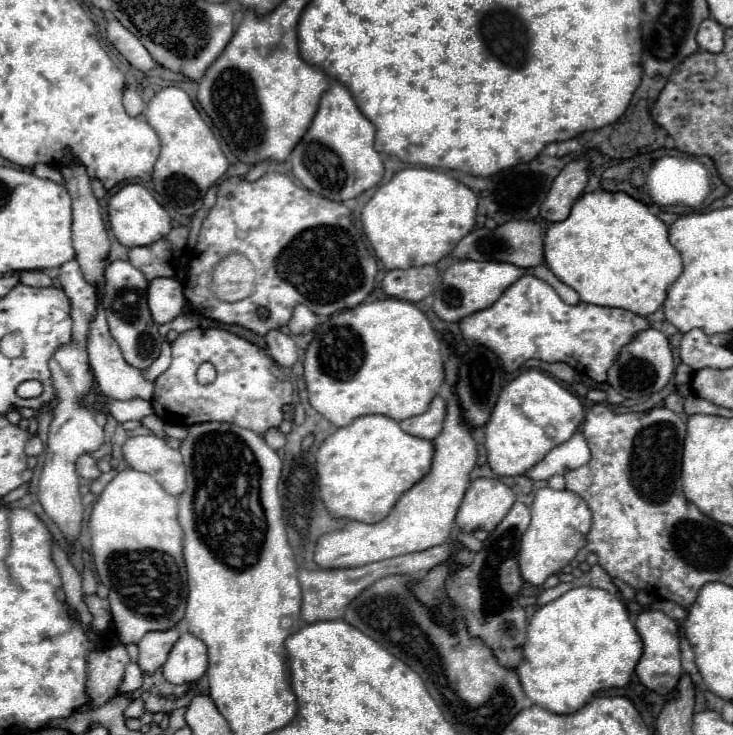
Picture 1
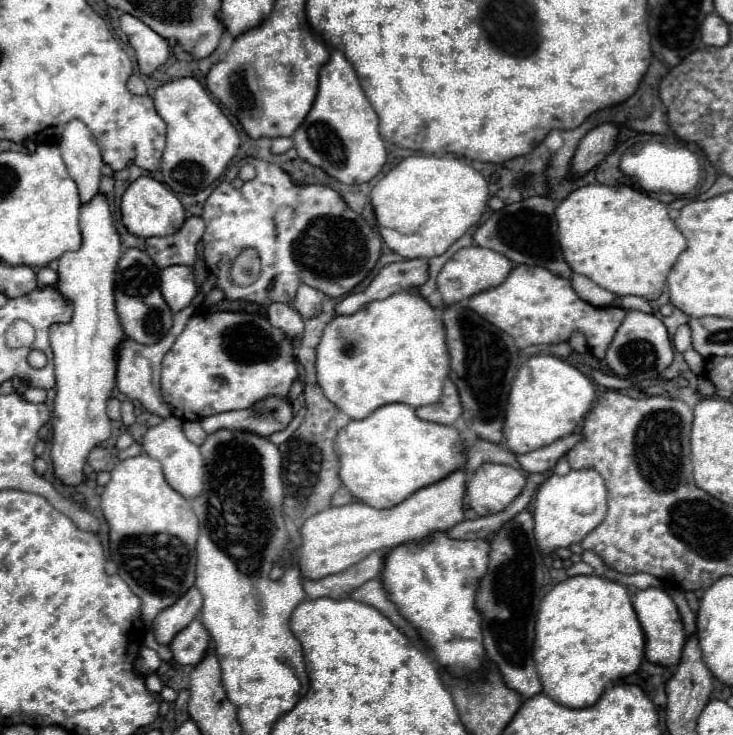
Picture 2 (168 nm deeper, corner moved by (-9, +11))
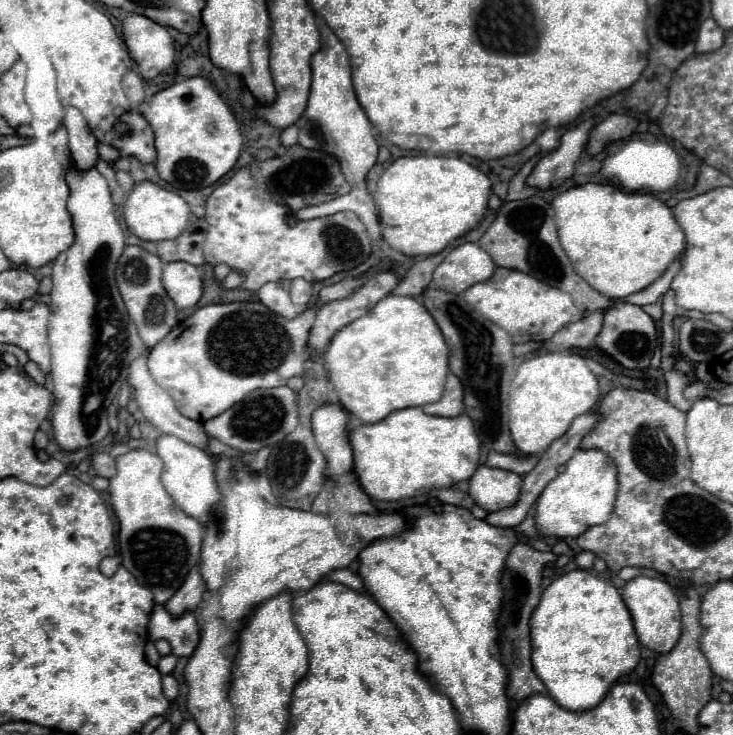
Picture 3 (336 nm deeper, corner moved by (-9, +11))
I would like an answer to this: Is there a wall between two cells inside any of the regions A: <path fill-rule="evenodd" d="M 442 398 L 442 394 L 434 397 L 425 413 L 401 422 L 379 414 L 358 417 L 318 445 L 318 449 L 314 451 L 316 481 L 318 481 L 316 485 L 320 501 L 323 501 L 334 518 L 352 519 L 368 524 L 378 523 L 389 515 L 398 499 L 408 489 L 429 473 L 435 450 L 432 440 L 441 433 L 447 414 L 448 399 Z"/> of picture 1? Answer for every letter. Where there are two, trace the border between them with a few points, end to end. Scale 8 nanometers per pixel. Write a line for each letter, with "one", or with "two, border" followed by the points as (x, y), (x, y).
A: two, border (399, 422), (399, 425), (409, 434), (431, 440)

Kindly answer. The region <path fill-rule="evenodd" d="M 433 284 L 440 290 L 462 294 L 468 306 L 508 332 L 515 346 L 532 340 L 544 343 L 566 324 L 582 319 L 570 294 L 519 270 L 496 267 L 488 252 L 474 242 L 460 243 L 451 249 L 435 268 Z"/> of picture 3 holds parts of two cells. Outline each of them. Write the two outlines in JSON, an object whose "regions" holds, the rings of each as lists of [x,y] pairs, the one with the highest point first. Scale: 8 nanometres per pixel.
{"regions":[[[[464,242],[451,249],[435,268],[433,284],[440,290],[462,294],[469,286],[489,280],[495,269],[491,256],[478,243]]],[[[496,267],[489,280],[469,286],[462,296],[468,306],[508,332],[515,346],[532,340],[544,343],[566,324],[582,319],[570,294],[512,268]]]]}

